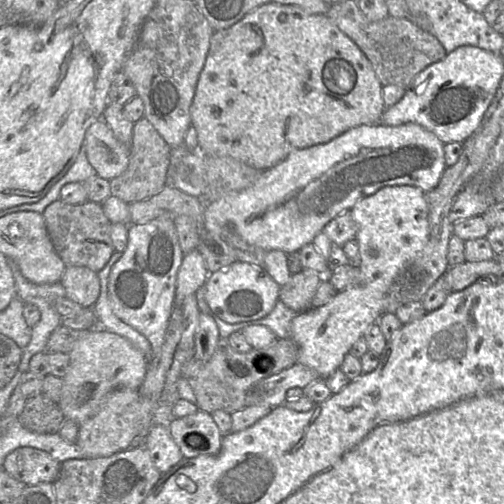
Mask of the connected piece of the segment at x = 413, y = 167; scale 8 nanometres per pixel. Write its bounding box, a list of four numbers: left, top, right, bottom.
[203,124,446,254]

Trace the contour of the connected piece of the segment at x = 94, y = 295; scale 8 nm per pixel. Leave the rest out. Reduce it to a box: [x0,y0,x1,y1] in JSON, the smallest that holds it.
[60,267,99,308]

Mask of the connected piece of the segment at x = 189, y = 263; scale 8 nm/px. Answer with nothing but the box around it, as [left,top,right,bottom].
[174,249,209,305]

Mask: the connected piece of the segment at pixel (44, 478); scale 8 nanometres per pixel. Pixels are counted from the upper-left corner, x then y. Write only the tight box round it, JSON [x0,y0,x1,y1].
[2,447,60,487]

